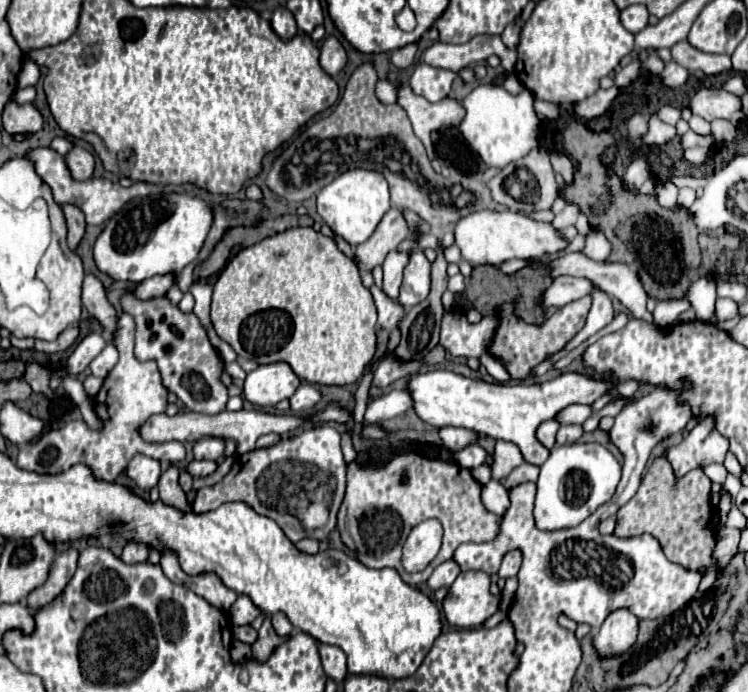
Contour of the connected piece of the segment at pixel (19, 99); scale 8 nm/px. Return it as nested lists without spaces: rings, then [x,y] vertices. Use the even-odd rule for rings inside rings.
[[[32,86],[20,88],[20,90],[16,90],[16,94],[14,94],[14,102],[16,102],[16,104],[28,104],[28,102],[34,100],[34,96],[36,96],[36,90],[34,90]]]

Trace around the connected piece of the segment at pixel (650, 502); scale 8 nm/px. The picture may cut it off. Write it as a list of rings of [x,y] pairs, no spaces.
[[[658,458],[648,468],[634,498],[618,510],[614,534],[622,538],[632,538],[648,532],[660,540],[660,546],[668,560],[688,570],[710,568],[714,566],[712,552],[716,546],[710,490],[712,482],[702,470],[692,470],[686,474],[686,478],[676,478],[670,462],[666,458]]]

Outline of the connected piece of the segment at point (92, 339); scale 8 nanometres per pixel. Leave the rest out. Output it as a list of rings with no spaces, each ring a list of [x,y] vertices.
[[[88,334],[68,358],[70,374],[80,374],[84,368],[88,368],[88,364],[104,350],[104,346],[106,340],[102,334]]]

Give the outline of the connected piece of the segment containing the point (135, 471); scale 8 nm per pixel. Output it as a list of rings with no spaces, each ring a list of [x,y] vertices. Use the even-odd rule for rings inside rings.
[[[136,454],[128,464],[128,476],[136,482],[140,490],[148,492],[152,486],[156,486],[160,478],[160,462],[150,456]]]

